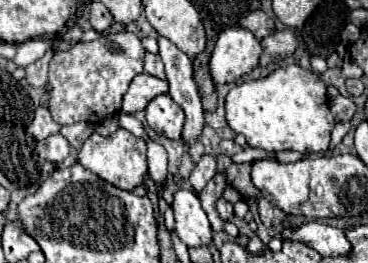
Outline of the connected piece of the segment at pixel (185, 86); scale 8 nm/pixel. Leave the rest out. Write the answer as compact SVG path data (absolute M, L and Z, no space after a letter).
M159 36L157 42L159 42L159 56L165 64L165 74L169 80L169 96L185 112L183 138L187 142L193 142L201 134L201 130L205 126L205 118L203 118L197 84L193 82L191 58L187 54L183 54L175 44L171 44L163 36Z

